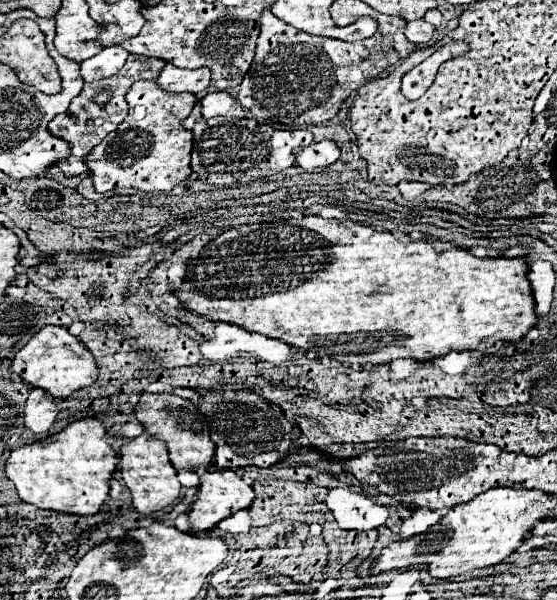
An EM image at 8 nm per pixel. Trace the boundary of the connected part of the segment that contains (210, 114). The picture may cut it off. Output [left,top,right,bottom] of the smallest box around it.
[201,92,245,118]

